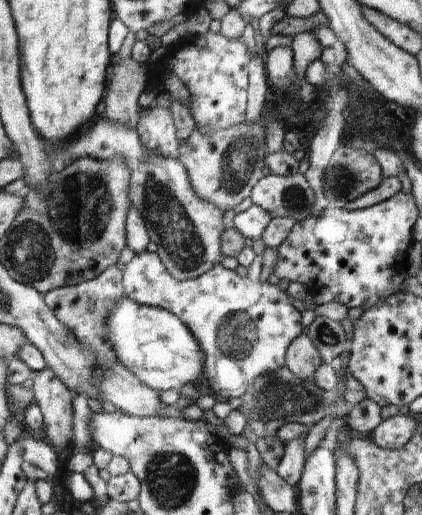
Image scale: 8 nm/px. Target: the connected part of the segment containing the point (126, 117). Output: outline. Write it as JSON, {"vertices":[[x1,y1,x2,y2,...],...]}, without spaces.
{"vertices":[[129,31,117,52,120,60,113,68,112,83,104,100,106,104,104,118,126,129,135,129,138,126,141,109,138,98,148,87,149,78,145,64,140,64,131,57,135,41,135,33]]}

